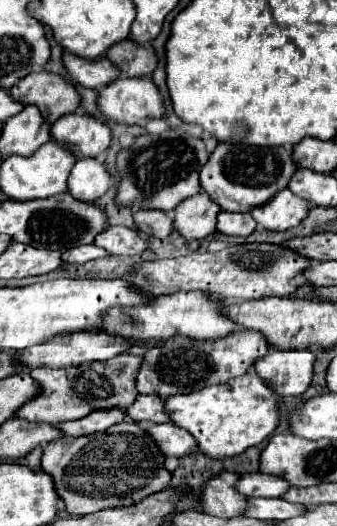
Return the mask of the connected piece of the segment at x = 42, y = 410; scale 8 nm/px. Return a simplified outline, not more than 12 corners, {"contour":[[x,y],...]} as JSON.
{"contour":[[143,356],[31,370],[17,416],[61,424],[127,408]]}

